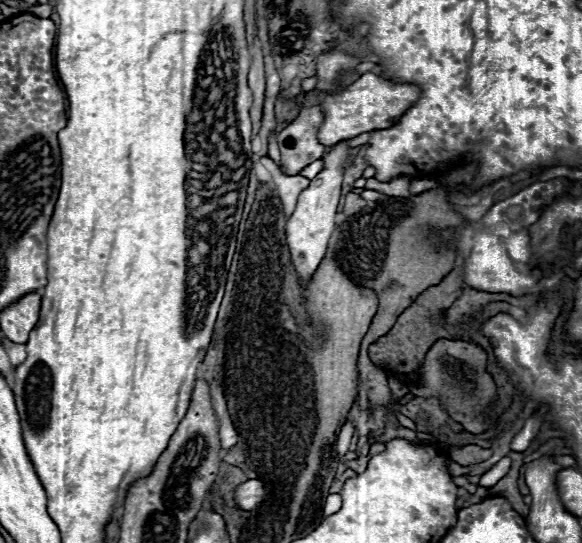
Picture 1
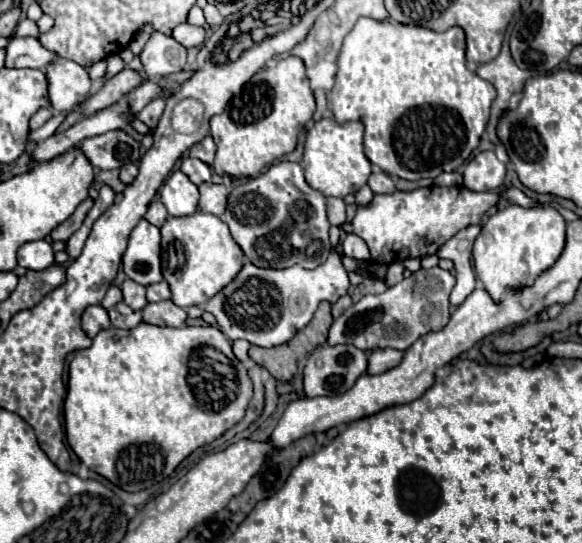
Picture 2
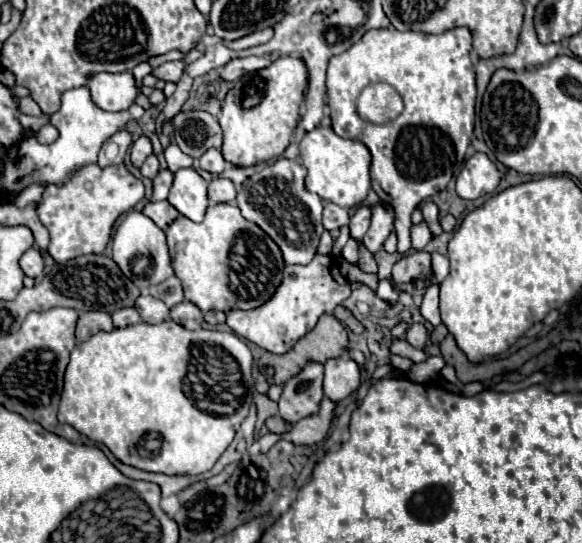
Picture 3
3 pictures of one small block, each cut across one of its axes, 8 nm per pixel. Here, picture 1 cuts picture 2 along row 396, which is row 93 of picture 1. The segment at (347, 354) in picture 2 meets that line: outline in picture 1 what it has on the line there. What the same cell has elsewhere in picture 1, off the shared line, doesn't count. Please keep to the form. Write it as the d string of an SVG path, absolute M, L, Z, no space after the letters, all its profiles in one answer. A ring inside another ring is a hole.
M308 92L306 106L298 118L278 134L280 146L280 170L286 176L298 174L310 162L322 158L326 146L316 140L316 128L322 124L322 112L316 104L314 92Z

